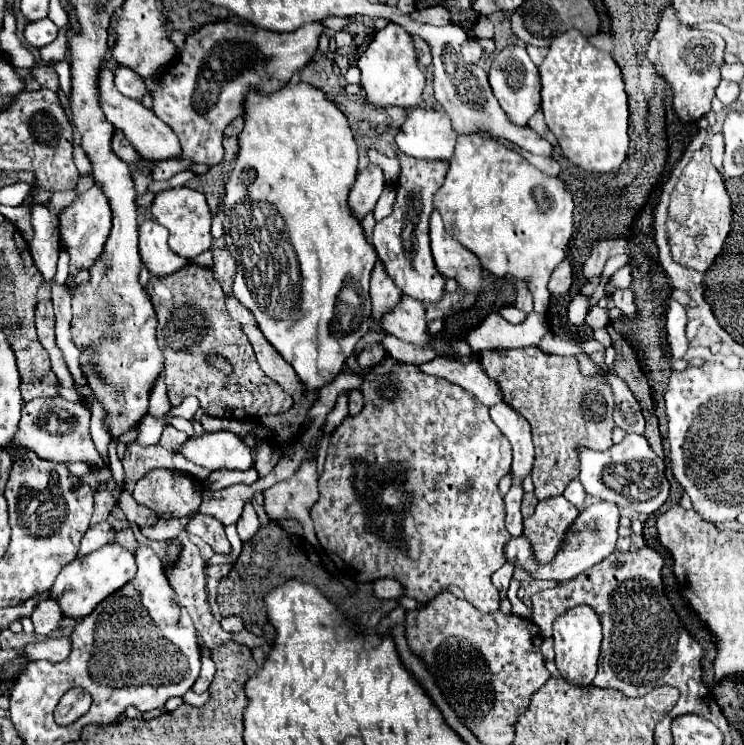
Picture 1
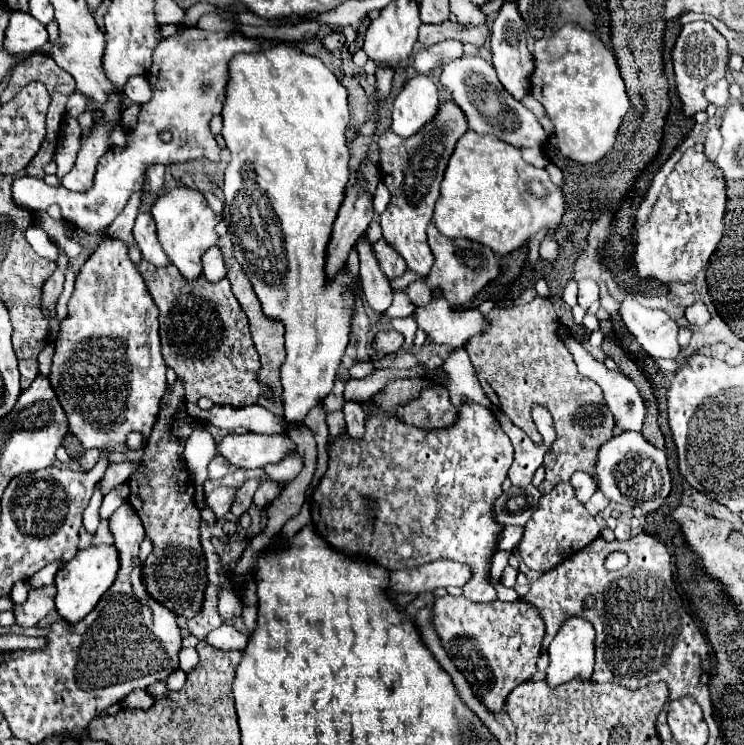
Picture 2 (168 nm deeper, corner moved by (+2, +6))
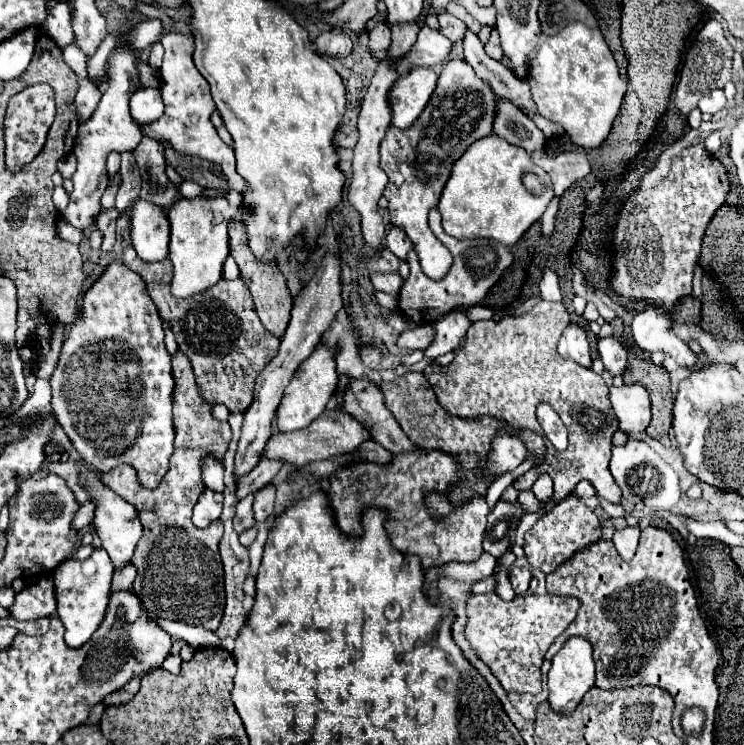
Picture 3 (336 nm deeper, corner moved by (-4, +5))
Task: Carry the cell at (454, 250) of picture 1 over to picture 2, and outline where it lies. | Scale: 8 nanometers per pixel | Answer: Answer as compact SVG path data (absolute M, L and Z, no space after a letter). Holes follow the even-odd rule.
M434 223L428 225L428 243L434 251L434 267L430 269L430 273L414 283L410 283L406 287L406 295L410 297L410 301L420 307L426 305L432 299L432 289L442 289L442 297L450 303L450 305L464 305L468 303L488 281L492 281L498 271L500 271L500 257L486 245L464 239L464 241L456 241L456 239L448 239L444 237Z

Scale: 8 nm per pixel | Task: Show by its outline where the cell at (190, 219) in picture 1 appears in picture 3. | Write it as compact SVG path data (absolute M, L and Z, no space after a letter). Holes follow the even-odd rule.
M194 198L178 200L168 210L170 220L170 254L174 264L172 294L188 298L214 286L222 276L222 264L228 256L228 224L234 218L234 208L226 198Z

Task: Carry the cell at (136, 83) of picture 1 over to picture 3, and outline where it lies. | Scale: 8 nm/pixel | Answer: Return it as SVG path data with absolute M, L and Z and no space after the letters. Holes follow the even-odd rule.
M138 88L130 98L130 112L138 124L148 124L164 114L164 104L158 88Z

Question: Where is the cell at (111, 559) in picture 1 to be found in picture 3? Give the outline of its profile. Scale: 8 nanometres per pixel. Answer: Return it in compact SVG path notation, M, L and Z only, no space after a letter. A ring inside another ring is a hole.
M94 550L88 560L74 560L68 558L54 570L54 588L56 588L56 600L58 600L58 618L62 620L66 628L66 644L70 648L80 648L98 628L106 614L108 598L110 598L110 586L114 576L114 566L110 562L110 556L106 550Z

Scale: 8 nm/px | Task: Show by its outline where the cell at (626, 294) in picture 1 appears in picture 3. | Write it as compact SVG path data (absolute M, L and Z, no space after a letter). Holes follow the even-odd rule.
M650 306L648 310L642 310L634 316L632 334L642 350L664 352L686 368L692 368L696 364L696 354L684 340L674 334L670 312L664 312L658 306Z

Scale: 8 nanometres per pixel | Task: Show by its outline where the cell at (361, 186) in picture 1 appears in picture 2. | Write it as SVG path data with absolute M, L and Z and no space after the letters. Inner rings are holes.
M356 185L348 187L326 249L324 271L328 281L332 281L342 271L350 249L360 239L360 233L364 233L364 229L368 229L368 225L372 223L372 215L372 197L364 197L364 193L356 189Z

